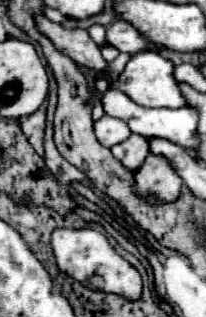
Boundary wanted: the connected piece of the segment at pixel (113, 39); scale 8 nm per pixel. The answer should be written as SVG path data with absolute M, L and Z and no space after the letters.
M121 19L113 21L113 23L107 27L105 43L107 43L109 47L115 47L117 51L129 53L129 55L135 55L135 53L139 53L139 51L143 51L143 49L153 49L153 51L155 51L155 49L163 49L163 47L157 47L157 45L145 41L133 25L129 25L127 21L121 21Z

